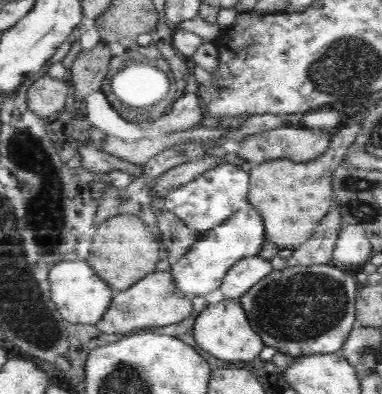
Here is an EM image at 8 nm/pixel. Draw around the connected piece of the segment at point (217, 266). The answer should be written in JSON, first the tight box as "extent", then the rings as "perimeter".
{"extent":[169,205,266,297],"perimeter":[[[250,205],[242,208],[241,211],[226,219],[224,224],[203,233],[197,243],[192,245],[190,251],[171,264],[169,272],[175,283],[175,292],[184,297],[206,296],[220,287],[223,277],[232,265],[245,257],[258,256],[266,240],[266,224],[260,211]]]}

